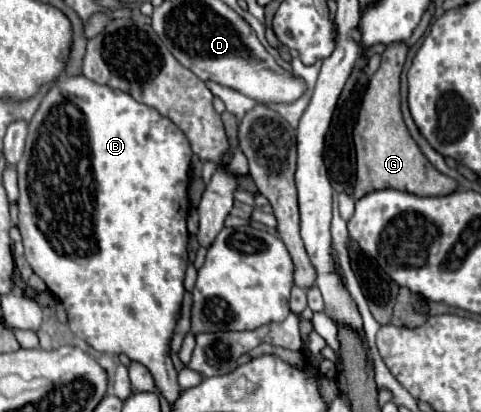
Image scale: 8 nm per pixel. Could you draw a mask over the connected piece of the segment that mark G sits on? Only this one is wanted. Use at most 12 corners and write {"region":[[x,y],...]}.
{"region":[[407,43],[387,45],[359,109],[353,199],[447,195],[399,107]]}

